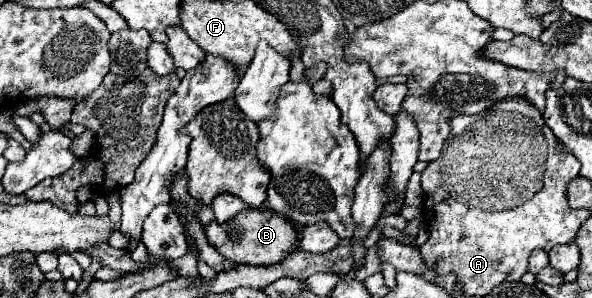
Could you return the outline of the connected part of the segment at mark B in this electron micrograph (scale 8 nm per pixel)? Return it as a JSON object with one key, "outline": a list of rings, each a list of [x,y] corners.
{"outline":[[[249,208],[249,212],[241,212],[241,216],[235,216],[233,220],[227,220],[225,224],[211,222],[205,226],[205,234],[209,242],[229,260],[235,264],[249,264],[249,266],[269,266],[275,262],[281,262],[285,254],[297,246],[299,232],[291,224],[291,220],[285,220],[285,216],[275,214],[269,208]]]}

